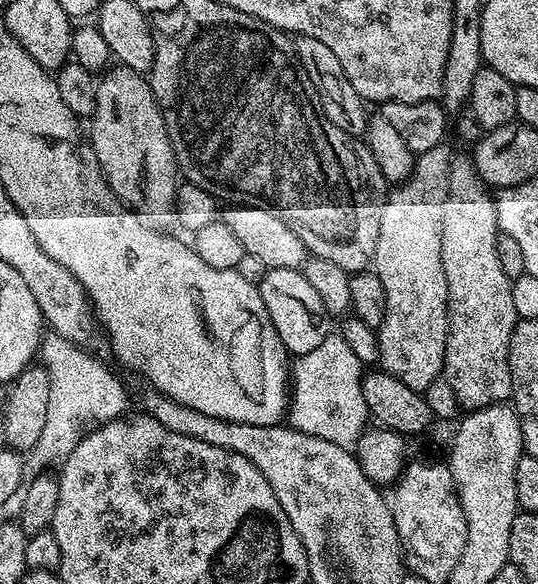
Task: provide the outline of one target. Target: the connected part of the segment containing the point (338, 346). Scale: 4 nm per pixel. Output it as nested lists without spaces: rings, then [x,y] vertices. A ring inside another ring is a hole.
[[[332,333],[292,365],[288,423],[298,431],[350,449],[367,430],[368,412],[362,388],[364,366],[353,347]]]

